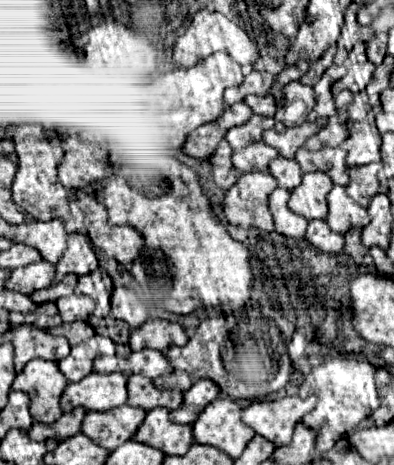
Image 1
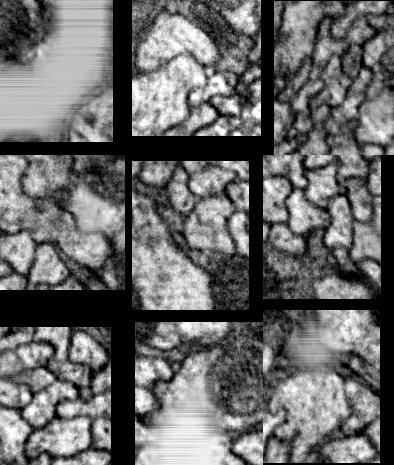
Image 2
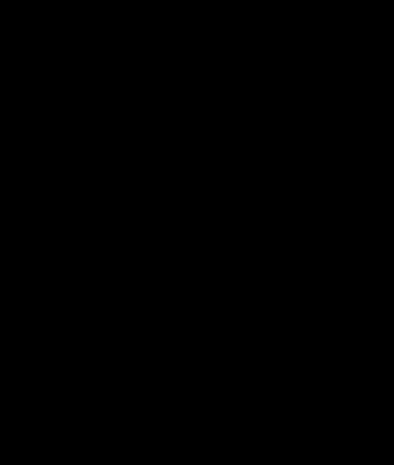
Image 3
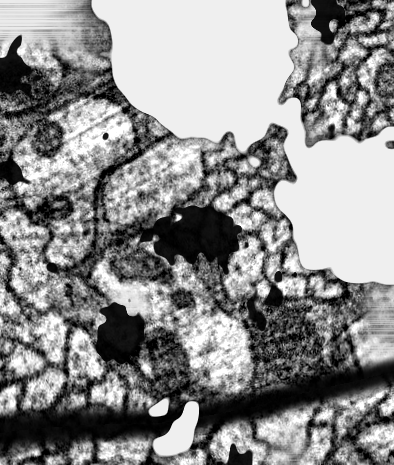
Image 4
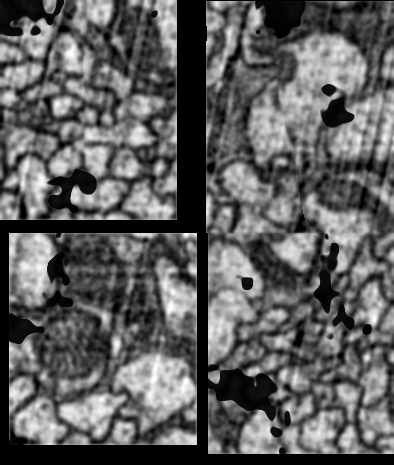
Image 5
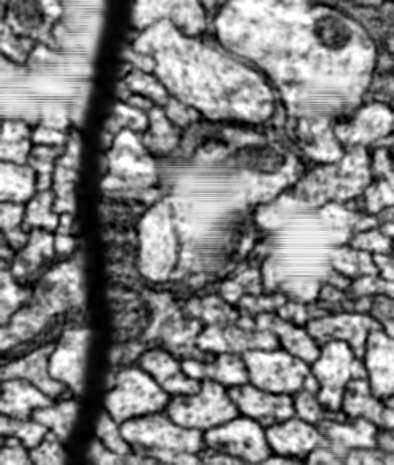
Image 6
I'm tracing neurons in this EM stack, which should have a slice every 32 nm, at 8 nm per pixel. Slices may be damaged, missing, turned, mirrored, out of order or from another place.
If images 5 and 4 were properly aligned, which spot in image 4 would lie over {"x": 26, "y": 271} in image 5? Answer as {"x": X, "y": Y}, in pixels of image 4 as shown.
{"x": 221, "y": 358}

